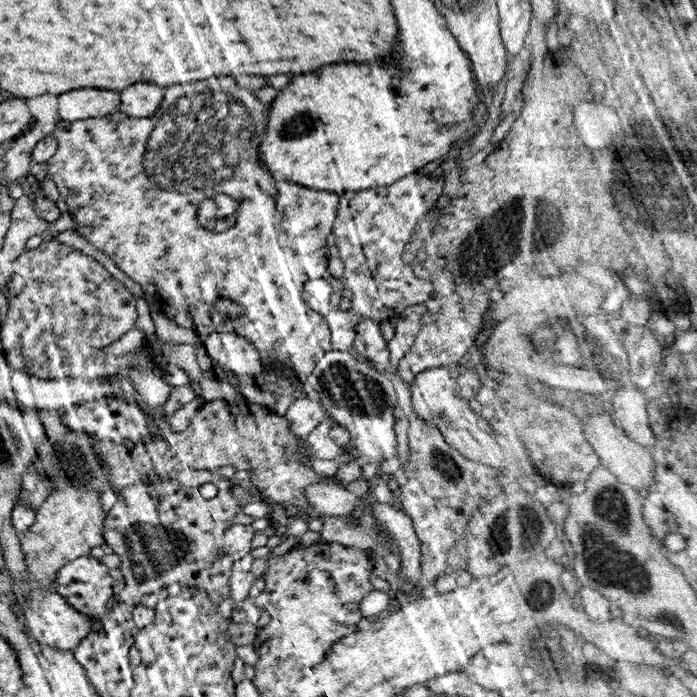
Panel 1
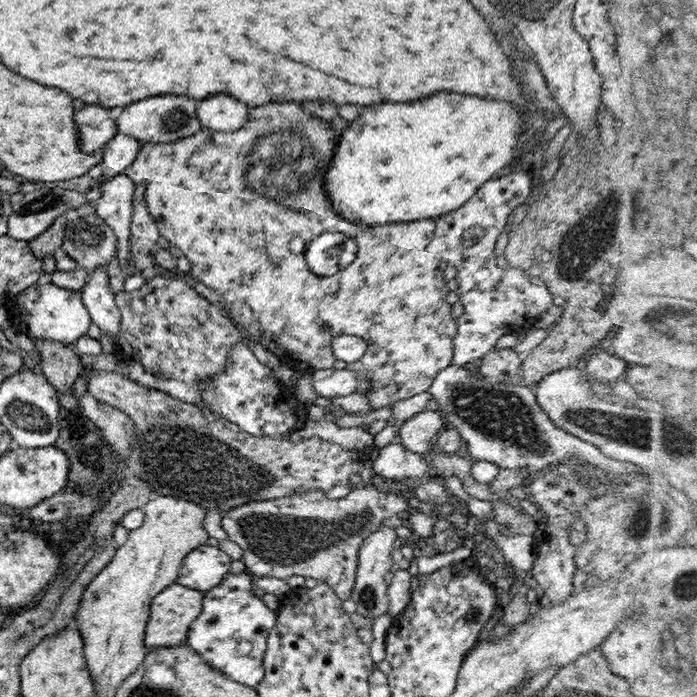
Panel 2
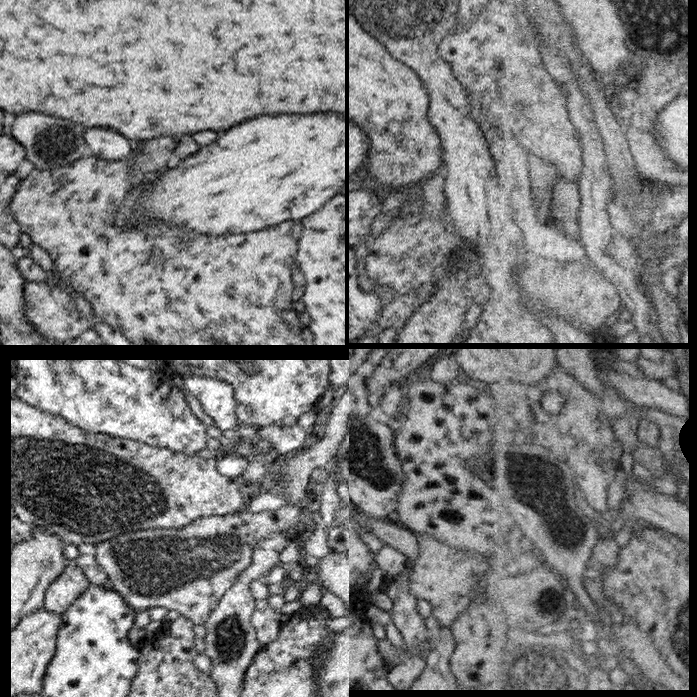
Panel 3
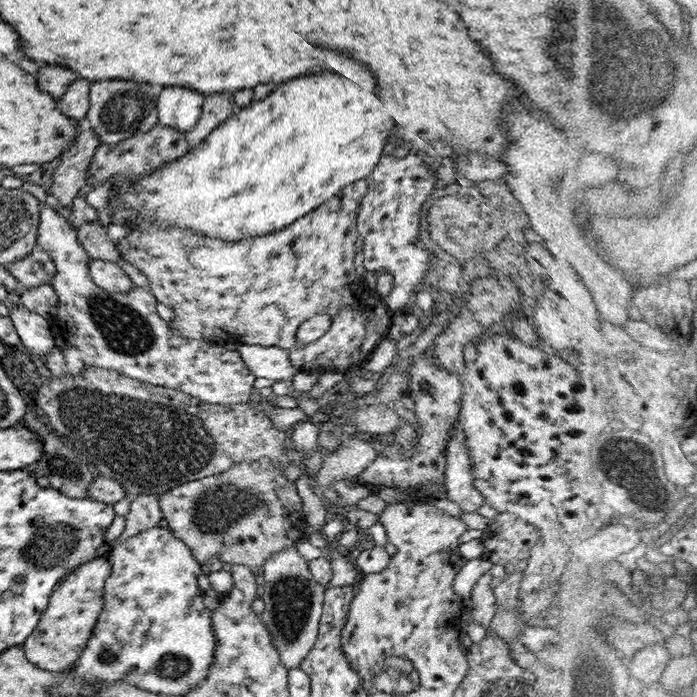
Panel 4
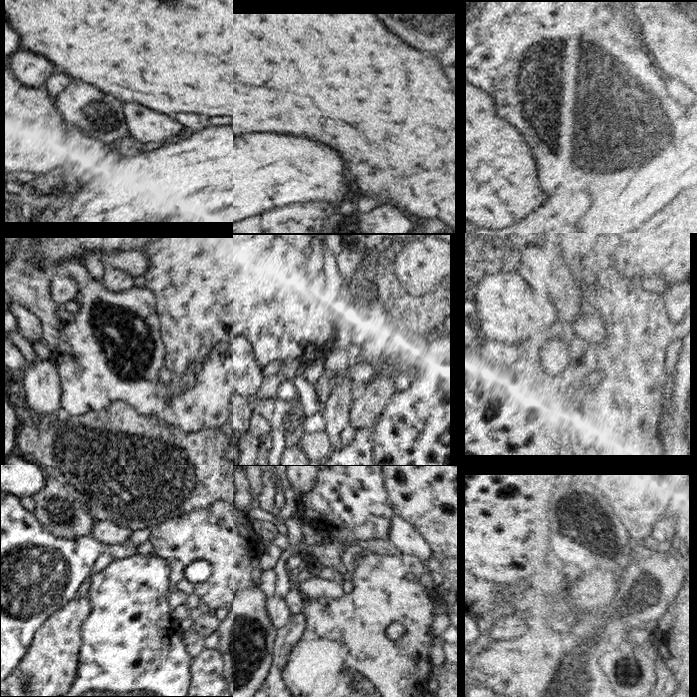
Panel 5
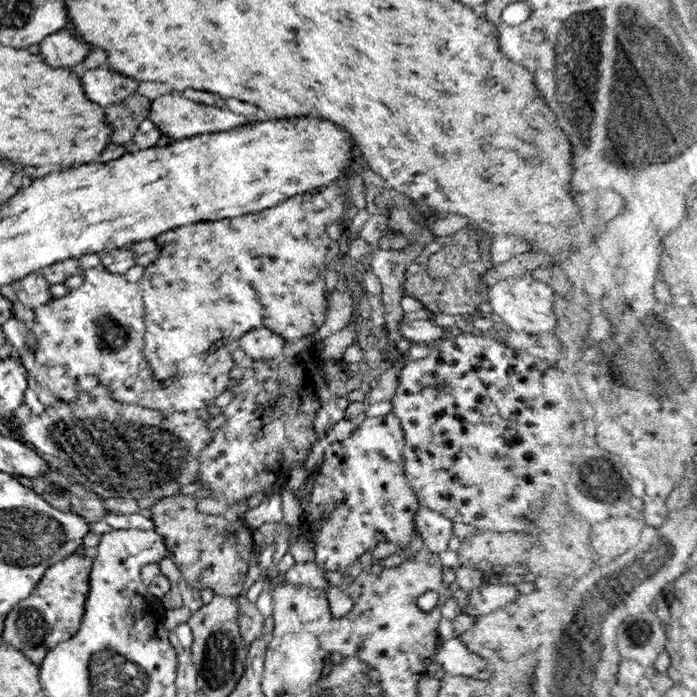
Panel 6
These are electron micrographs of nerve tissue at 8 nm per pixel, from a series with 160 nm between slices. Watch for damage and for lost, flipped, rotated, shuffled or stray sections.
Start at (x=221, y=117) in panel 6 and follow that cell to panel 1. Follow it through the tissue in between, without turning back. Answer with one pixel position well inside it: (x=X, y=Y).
(x=140, y=100)

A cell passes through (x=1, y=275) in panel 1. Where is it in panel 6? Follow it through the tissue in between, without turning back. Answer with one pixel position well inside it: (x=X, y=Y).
(x=10, y=378)

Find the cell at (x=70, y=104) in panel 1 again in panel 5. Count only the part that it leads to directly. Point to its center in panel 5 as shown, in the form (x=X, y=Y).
(x=98, y=114)

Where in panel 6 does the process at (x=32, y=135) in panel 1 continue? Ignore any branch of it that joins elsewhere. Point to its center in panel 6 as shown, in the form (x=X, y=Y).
(x=95, y=329)

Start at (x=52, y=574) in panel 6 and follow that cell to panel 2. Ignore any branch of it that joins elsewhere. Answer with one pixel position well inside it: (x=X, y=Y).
(x=177, y=606)

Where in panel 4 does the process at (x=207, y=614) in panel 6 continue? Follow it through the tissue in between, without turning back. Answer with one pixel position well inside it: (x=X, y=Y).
(x=294, y=602)

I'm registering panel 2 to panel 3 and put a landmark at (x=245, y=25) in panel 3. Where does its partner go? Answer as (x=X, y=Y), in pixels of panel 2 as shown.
(x=371, y=7)

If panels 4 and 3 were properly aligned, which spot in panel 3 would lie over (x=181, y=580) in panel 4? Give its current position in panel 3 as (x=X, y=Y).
(x=120, y=628)

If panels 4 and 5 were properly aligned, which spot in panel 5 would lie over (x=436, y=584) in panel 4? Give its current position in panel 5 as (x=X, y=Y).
(x=399, y=625)

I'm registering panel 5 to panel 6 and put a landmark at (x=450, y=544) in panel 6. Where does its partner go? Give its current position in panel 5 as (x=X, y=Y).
(x=436, y=569)

